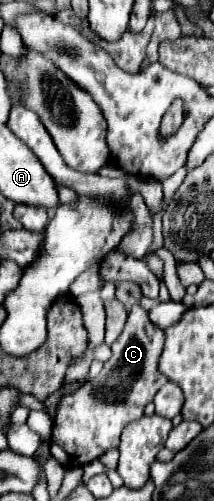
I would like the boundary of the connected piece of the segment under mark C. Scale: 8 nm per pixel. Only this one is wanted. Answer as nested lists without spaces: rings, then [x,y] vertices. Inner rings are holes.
[[[136,302],[130,310],[122,336],[112,344],[112,356],[104,364],[94,388],[78,388],[64,396],[56,406],[56,424],[52,430],[52,456],[66,468],[84,466],[104,452],[118,448],[126,424],[144,414],[144,406],[154,400],[156,392],[168,382],[158,372],[158,356],[164,346],[164,332],[150,322],[148,310]]]

